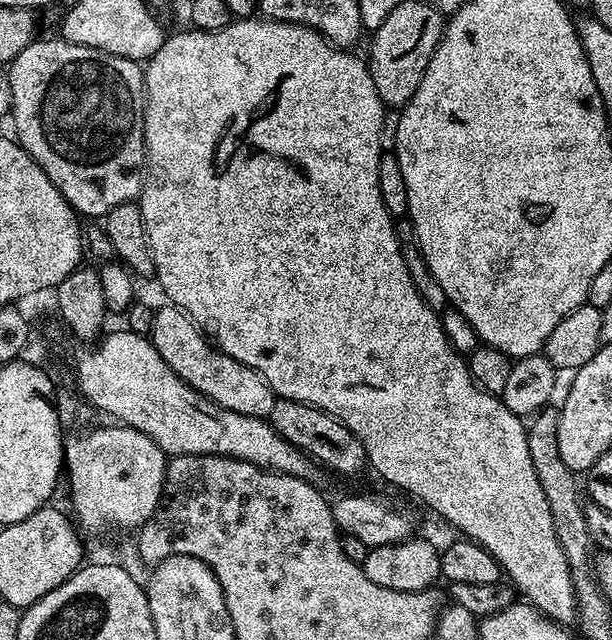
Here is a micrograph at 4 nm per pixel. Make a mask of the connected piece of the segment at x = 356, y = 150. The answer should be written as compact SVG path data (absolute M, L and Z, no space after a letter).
M254 16L234 20L227 28L219 28L219 32L185 28L182 34L170 33L163 45L154 52L152 58L148 59L143 73L145 75L145 160L147 177L141 187L139 205L145 225L145 235L149 241L151 256L153 257L155 282L161 285L162 292L169 297L166 299L182 310L187 317L192 318L202 331L212 339L221 353L231 356L239 364L243 364L255 371L256 374L260 374L263 381L273 389L277 398L290 398L296 402L305 402L309 406L316 406L317 409L325 411L332 418L340 420L361 441L368 465L371 470L373 466L374 472L383 481L390 482L391 485L398 486L399 489L406 490L409 494L414 494L419 501L426 502L439 517L446 518L461 533L458 535L464 536L470 542L478 542L484 550L491 552L491 556L495 556L495 560L501 566L504 577L512 583L516 593L530 606L535 607L542 614L546 614L548 618L552 618L558 624L569 624L569 621L572 623L577 616L577 595L573 593L573 581L571 580L569 565L563 556L563 548L555 536L555 528L551 520L551 508L547 508L547 496L543 496L543 487L540 486L539 480L535 476L535 468L531 464L531 452L527 452L526 423L521 416L505 407L498 395L489 394L483 387L474 382L469 371L468 361L459 352L455 352L455 348L451 348L451 344L441 327L438 311L432 310L423 300L423 296L419 296L419 292L411 280L411 272L403 260L402 241L397 236L394 215L387 212L387 208L383 204L383 196L379 192L379 164L383 153L380 146L380 134L382 128L384 128L387 107L377 94L375 84L369 75L366 59L364 57L356 58L353 52L348 49L331 45L318 30L290 22L275 22L266 20L261 16Z

